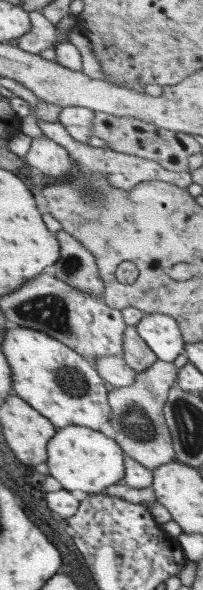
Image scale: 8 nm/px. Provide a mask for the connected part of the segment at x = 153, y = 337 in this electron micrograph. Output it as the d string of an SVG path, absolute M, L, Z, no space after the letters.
M145 313L134 327L157 359L172 362L184 352L181 330L171 316Z

